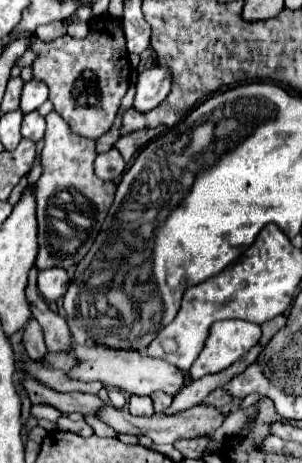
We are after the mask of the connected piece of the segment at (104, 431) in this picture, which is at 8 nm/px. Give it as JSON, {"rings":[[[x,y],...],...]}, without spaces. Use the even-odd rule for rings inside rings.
{"rings":[[[88,415],[84,419],[94,427],[96,435],[100,435],[100,437],[116,437],[116,431],[112,427],[108,427],[108,425],[102,425],[102,421],[96,421],[96,419],[88,417]]]}

